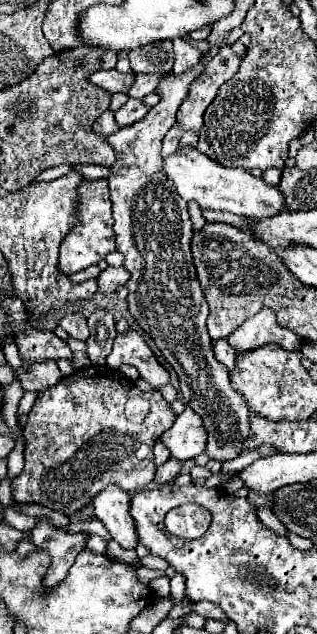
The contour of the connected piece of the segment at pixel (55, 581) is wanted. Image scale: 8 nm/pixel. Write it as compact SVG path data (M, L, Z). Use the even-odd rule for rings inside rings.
M42 518L38 520L38 526L32 530L32 542L38 548L46 550L52 558L42 584L46 588L54 588L66 578L68 568L76 560L76 554L86 546L86 534L66 534L60 528L54 528L52 520Z

